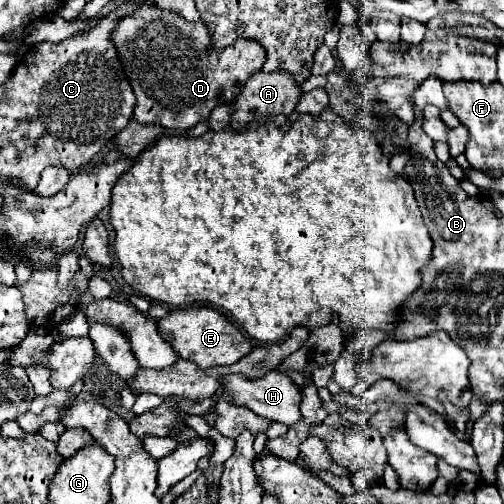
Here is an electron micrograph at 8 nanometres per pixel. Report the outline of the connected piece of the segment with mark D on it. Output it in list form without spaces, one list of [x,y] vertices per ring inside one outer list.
[[[141,7],[131,17],[125,17],[113,31],[113,43],[121,55],[123,69],[127,69],[129,83],[137,97],[133,119],[139,123],[159,123],[167,131],[187,131],[189,127],[205,121],[217,105],[231,103],[235,95],[243,89],[247,79],[261,71],[265,63],[265,49],[251,39],[239,39],[237,43],[215,51],[211,47],[211,35],[205,29],[205,23],[187,23],[183,17],[173,15],[157,7]]]

